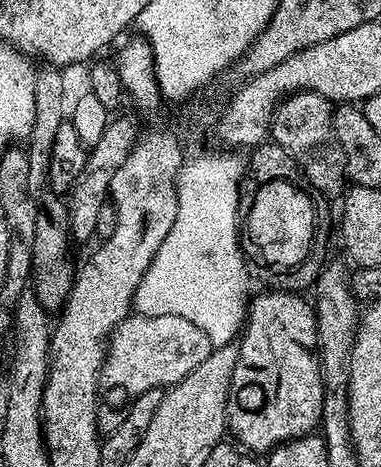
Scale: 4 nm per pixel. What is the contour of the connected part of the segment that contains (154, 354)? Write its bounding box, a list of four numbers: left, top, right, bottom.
[100,315,214,395]

